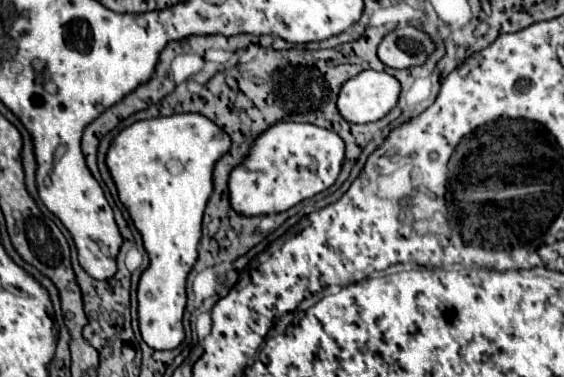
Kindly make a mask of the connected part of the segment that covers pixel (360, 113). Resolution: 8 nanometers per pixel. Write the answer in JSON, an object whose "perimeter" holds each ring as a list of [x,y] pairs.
{"perimeter":[[[362,71],[348,79],[338,95],[338,113],[350,123],[372,123],[396,107],[400,83],[380,71]]]}

